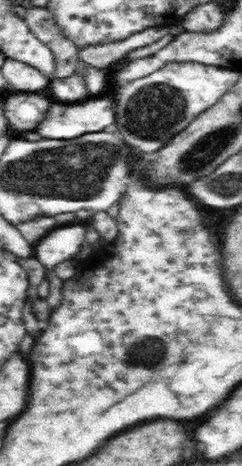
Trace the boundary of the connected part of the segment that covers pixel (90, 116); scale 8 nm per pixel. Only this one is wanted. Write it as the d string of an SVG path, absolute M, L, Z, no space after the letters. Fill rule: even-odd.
M110 88L91 101L75 105L52 105L43 123L35 129L46 139L75 139L87 133L113 129L115 110Z

